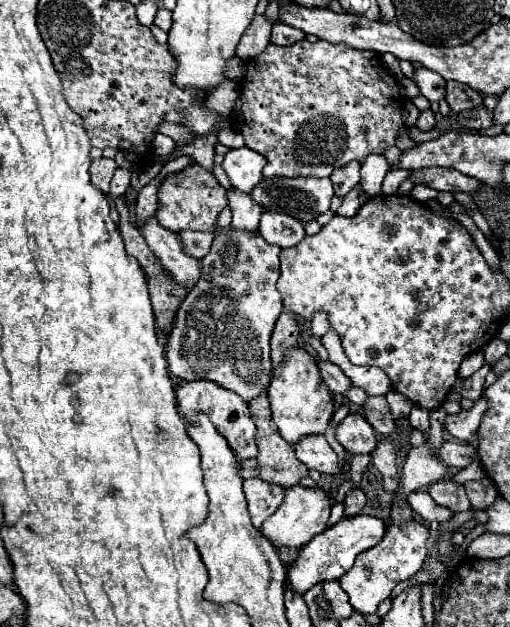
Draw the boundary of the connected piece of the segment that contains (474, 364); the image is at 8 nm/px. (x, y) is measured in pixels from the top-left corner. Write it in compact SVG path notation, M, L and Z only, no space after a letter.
M481 350L473 352L471 356L467 356L467 358L463 360L463 364L461 364L461 368L459 368L459 376L471 376L475 370L479 370L479 368L483 366L483 362L485 362L483 352L481 352Z

